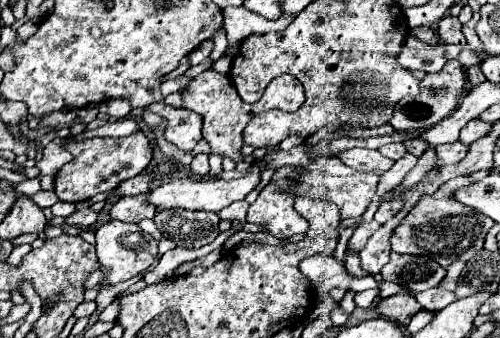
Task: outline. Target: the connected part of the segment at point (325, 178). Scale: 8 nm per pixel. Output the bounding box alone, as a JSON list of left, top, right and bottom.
[246,156,380,238]

